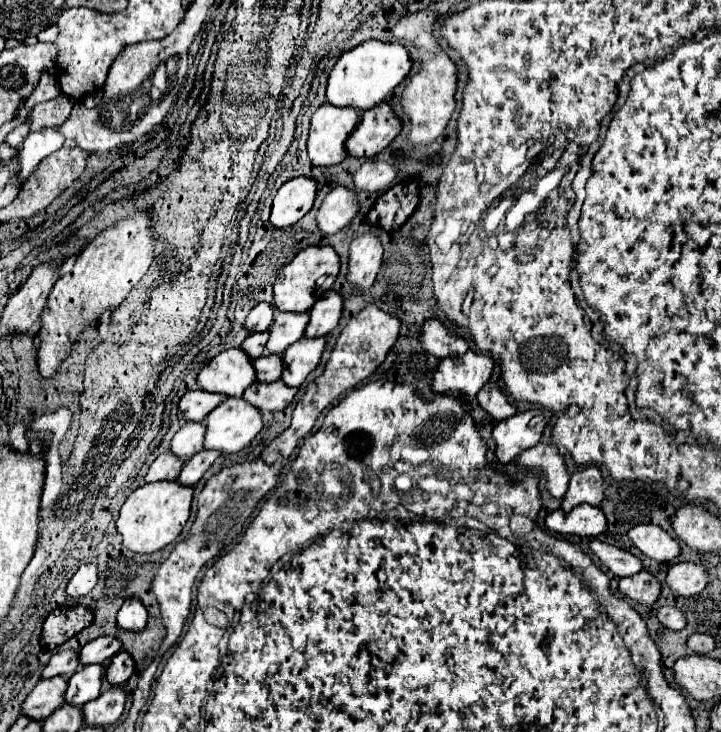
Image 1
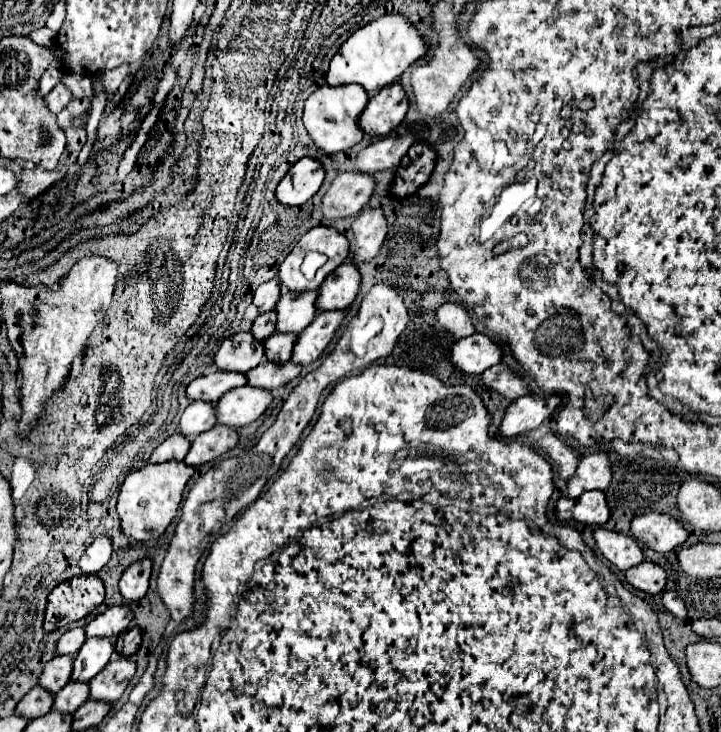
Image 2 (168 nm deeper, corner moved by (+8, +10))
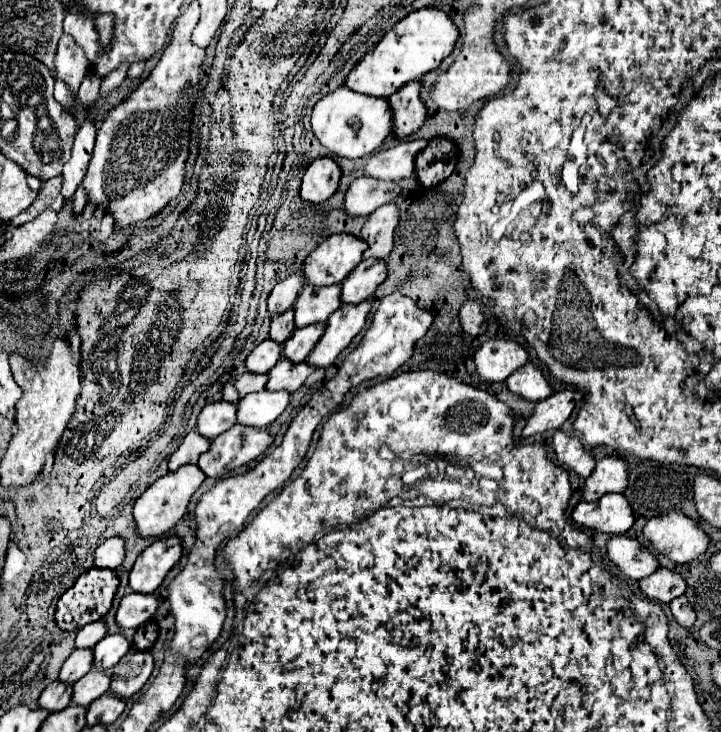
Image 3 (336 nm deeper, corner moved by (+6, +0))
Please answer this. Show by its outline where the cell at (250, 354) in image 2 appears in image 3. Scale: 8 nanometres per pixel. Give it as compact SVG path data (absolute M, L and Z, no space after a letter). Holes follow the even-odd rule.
M265 340L259 346L253 348L253 352L247 356L247 370L255 374L269 372L279 360L283 358L283 344L275 344L273 340Z

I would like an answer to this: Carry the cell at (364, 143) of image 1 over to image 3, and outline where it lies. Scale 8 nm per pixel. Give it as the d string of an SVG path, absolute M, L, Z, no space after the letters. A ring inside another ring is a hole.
M411 80L389 98L395 120L395 130L393 130L395 138L403 140L423 126L427 118L427 106L423 104L419 90L421 90L421 80Z

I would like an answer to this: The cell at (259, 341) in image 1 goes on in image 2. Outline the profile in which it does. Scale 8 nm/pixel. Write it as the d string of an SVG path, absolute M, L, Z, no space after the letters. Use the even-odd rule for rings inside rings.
M265 312L265 314L259 314L251 326L251 334L255 336L255 340L263 342L265 338L269 338L273 334L273 324L277 320L277 314L271 312Z

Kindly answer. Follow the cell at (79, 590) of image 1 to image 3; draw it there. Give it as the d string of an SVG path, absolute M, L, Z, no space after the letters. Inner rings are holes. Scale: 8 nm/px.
M113 536L105 540L97 550L95 550L95 566L97 568L111 568L115 570L125 558L125 540L119 536Z

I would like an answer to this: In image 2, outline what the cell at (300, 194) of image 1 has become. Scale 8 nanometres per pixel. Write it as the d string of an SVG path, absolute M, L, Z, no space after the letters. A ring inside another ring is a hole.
M301 158L277 184L275 198L283 206L301 206L319 190L323 178L323 166L317 160Z

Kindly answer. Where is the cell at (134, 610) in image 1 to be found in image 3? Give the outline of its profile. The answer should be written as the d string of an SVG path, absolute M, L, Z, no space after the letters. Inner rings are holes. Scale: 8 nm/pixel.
M169 536L145 548L129 574L133 592L155 592L167 572L181 560L183 546L179 536Z

